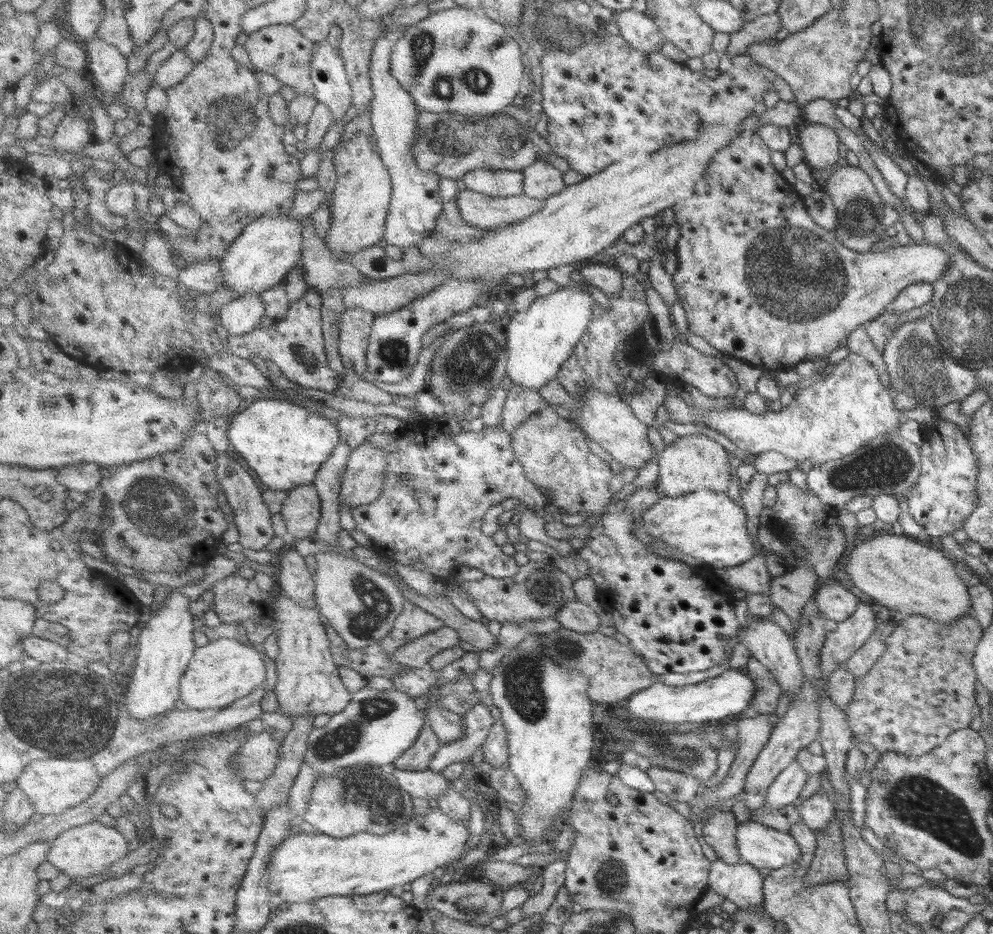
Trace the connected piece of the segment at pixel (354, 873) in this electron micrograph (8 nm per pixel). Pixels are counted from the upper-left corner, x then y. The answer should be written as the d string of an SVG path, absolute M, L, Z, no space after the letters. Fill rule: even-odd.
M432 808L430 816L418 816L410 819L404 826L398 827L387 835L361 832L349 837L335 837L322 832L292 834L277 850L273 852L273 860L269 862L269 887L271 894L278 892L284 902L301 903L315 901L325 896L340 895L372 895L384 890L399 892L404 884L416 882L418 878L436 872L440 866L457 862L465 854L468 842L473 838L471 824L453 819L442 812L442 808Z

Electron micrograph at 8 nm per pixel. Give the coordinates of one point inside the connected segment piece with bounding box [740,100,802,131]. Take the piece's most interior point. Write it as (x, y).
(785, 114)

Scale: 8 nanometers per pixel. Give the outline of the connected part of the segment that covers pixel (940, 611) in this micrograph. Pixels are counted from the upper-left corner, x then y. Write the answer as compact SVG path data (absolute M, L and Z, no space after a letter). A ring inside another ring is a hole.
M880 529L875 537L864 539L864 542L860 541L859 543L848 550L842 570L848 574L856 588L880 605L892 610L893 613L924 615L940 624L950 624L964 615L973 614L968 586L956 573L955 560L950 556L938 552L938 550L932 550L924 543L915 541L905 534L891 534L888 529Z

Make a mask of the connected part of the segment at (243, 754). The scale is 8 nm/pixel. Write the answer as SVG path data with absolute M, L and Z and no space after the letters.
M270 729L267 732L250 734L249 742L233 758L233 765L241 777L264 782L276 772L281 747L274 740Z

